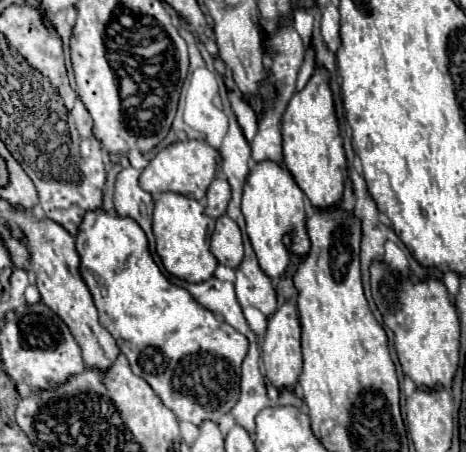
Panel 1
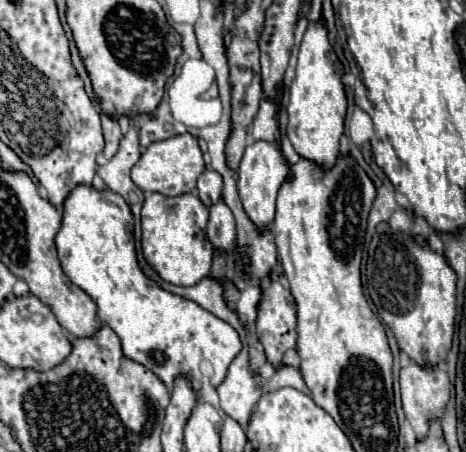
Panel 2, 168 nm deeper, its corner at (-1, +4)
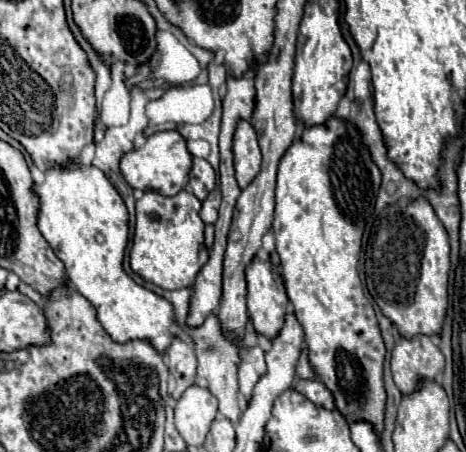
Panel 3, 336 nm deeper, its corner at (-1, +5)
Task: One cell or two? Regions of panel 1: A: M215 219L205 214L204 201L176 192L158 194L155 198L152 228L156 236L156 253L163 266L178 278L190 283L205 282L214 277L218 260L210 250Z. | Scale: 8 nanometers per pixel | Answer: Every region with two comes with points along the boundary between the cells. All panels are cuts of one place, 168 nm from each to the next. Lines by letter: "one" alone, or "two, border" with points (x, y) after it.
A: one

